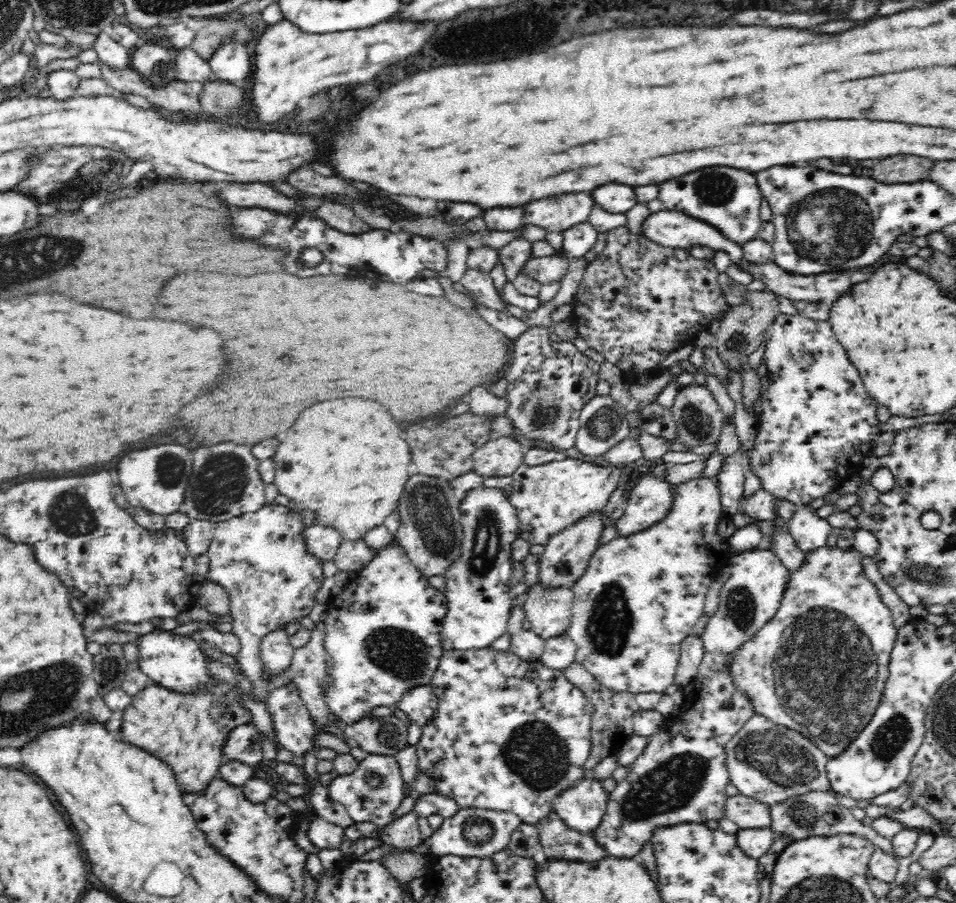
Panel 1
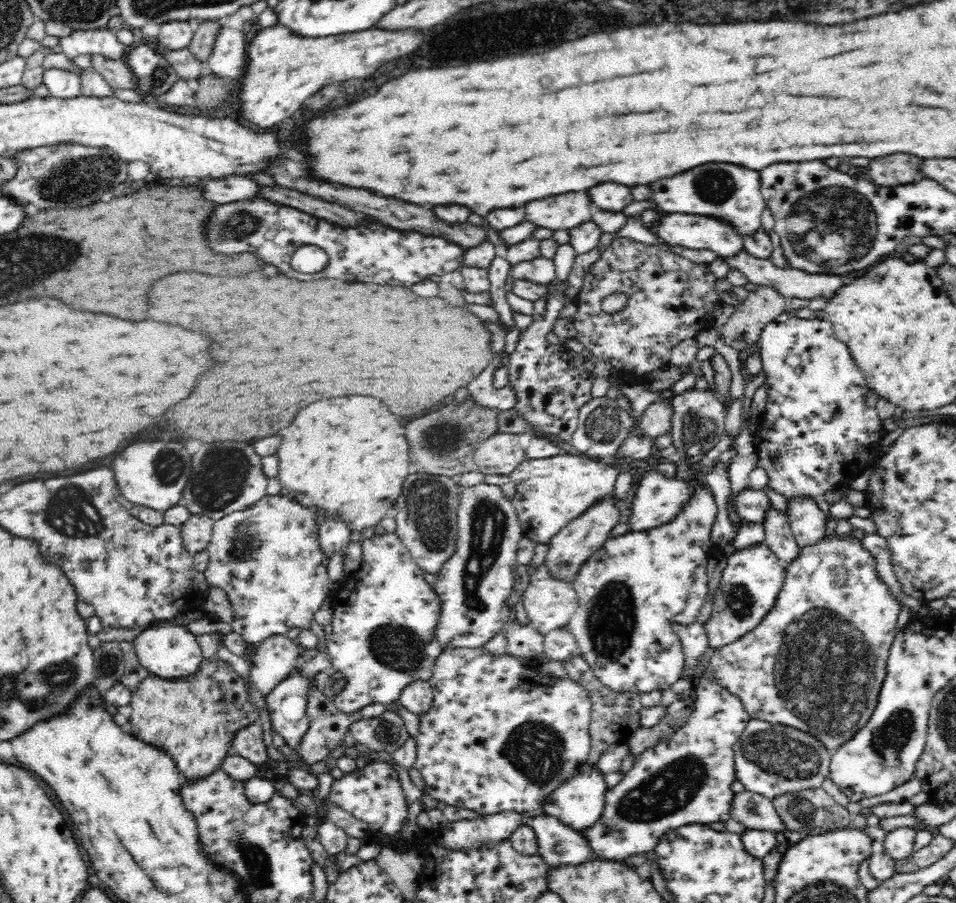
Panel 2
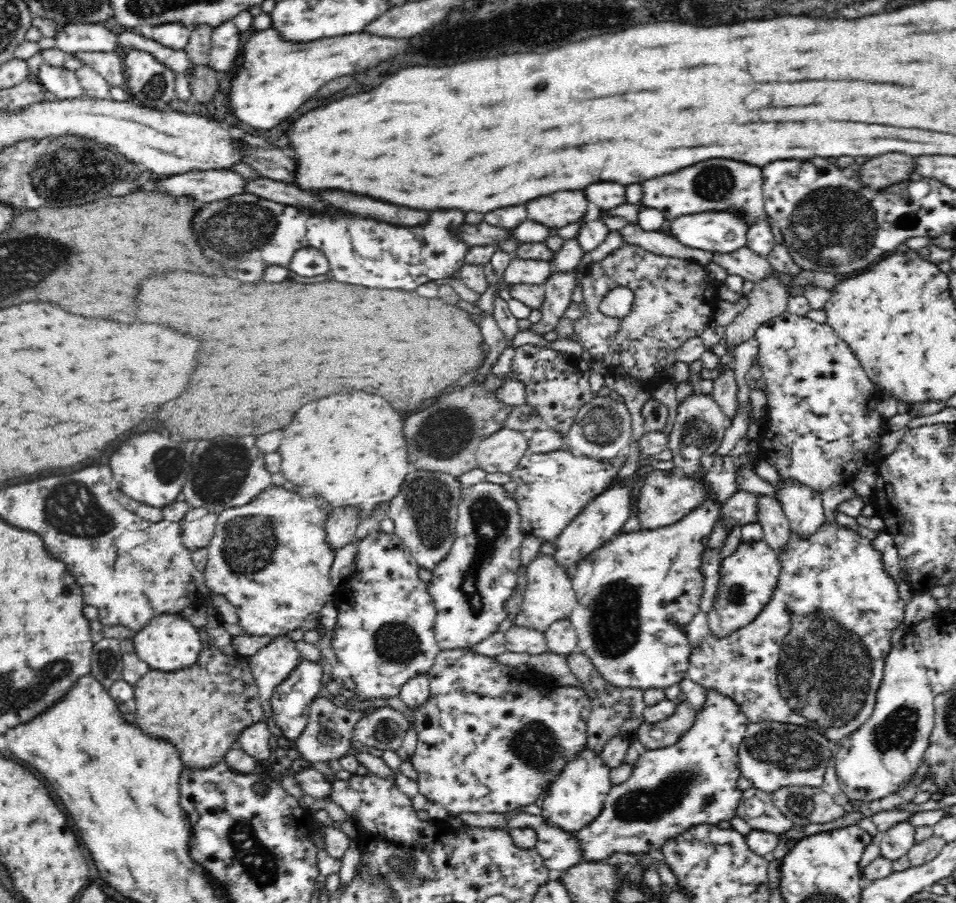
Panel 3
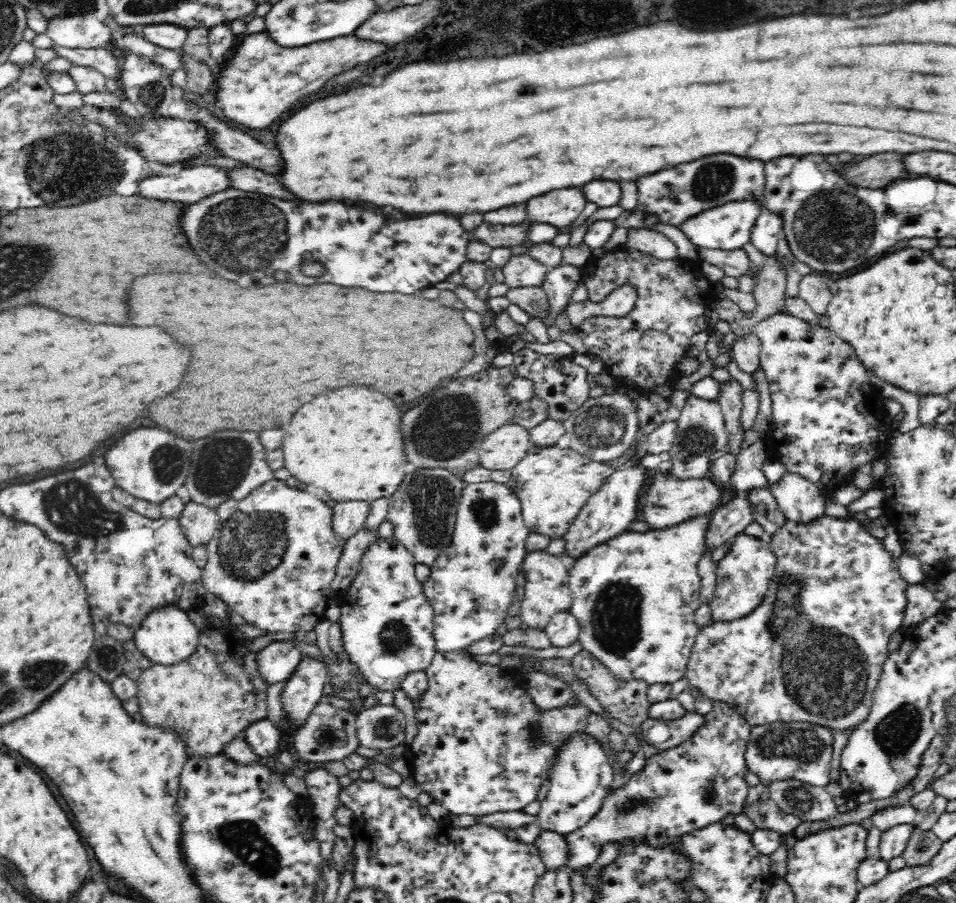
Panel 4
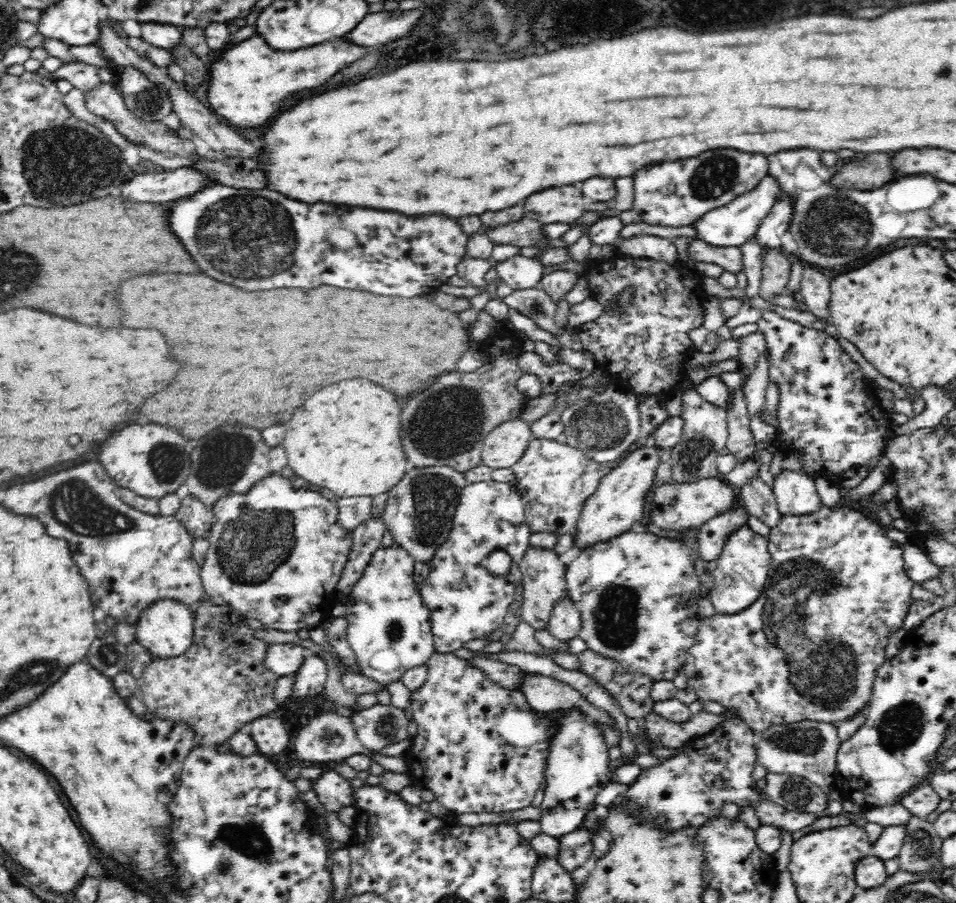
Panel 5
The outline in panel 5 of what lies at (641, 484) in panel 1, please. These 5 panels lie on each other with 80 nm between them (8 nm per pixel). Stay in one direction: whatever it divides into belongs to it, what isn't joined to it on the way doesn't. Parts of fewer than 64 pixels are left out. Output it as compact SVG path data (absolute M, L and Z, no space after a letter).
M708 477L696 482L678 484L673 479L659 486L652 486L650 502L651 525L666 530L686 530L686 528L699 528L710 518L730 510L739 502L737 490L729 483L717 477Z

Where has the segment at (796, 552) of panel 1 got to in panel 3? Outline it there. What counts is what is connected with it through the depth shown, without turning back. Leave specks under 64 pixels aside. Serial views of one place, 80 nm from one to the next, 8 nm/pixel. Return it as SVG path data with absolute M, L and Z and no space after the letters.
M760 495L758 518L764 531L763 540L778 554L783 553L793 532L779 501L774 497Z

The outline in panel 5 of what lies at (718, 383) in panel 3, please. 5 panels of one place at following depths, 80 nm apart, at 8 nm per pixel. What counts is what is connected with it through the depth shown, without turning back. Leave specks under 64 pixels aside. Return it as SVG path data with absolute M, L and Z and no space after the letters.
M736 388L728 396L726 420L728 423L727 449L739 461L748 460L754 456L754 438L750 431L747 403L742 388Z

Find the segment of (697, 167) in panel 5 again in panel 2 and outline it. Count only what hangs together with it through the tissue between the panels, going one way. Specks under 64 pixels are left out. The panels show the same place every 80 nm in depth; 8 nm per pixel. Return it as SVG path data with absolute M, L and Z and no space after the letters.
M704 164L650 186L654 190L652 202L660 204L662 213L712 217L734 227L742 238L762 228L760 216L766 204L761 192L759 172L740 168L736 164Z

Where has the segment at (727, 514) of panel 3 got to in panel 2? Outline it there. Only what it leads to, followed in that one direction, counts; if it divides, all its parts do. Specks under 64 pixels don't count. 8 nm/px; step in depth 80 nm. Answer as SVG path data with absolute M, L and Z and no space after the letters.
M744 489L733 500L733 509L738 513L742 522L756 522L760 524L772 504L764 489Z

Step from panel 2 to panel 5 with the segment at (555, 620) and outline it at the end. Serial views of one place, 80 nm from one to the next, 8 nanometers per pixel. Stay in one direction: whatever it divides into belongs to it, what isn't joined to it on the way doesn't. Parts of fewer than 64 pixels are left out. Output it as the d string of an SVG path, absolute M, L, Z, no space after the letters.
M528 547L520 561L519 569L522 571L523 600L522 621L536 631L547 629L547 625L556 605L564 599L570 599L565 579L566 565L560 561L559 555L553 549Z

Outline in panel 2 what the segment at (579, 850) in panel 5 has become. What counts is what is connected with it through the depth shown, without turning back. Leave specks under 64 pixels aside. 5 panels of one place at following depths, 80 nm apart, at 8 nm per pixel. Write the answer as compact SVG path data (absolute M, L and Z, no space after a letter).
M705 669L702 678L694 678L693 682L695 688L688 699L688 720L635 758L632 770L606 793L600 820L582 832L593 848L595 858L622 861L630 856L650 852L658 844L660 836L680 826L726 822L730 818L730 804L735 795L730 789L735 781L733 747L751 716L745 711L744 703L728 689L724 689L718 679L714 679L710 669Z

